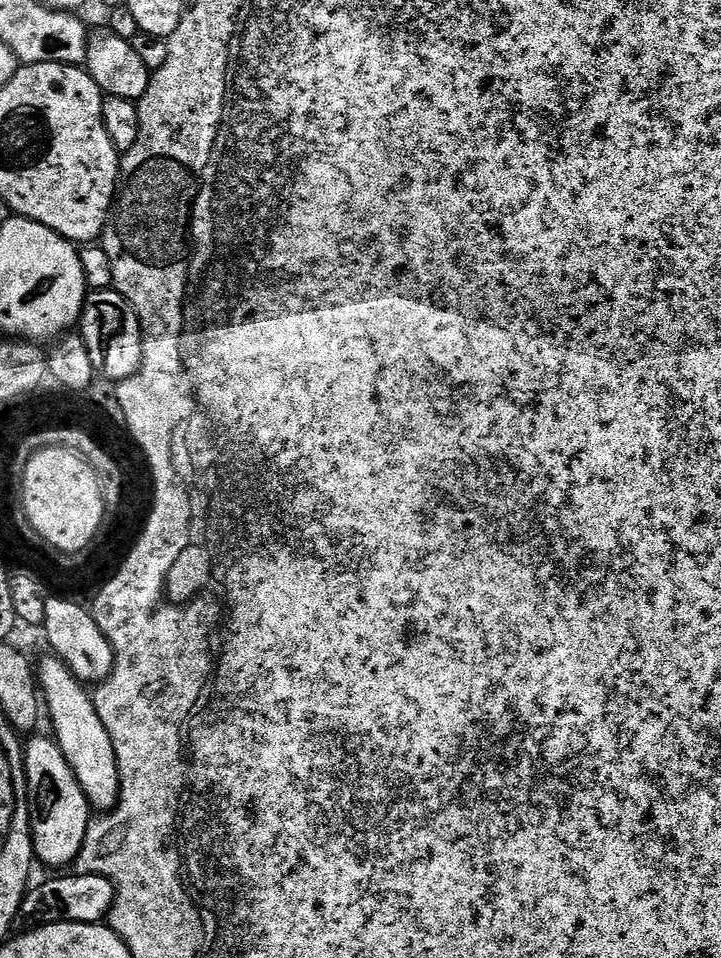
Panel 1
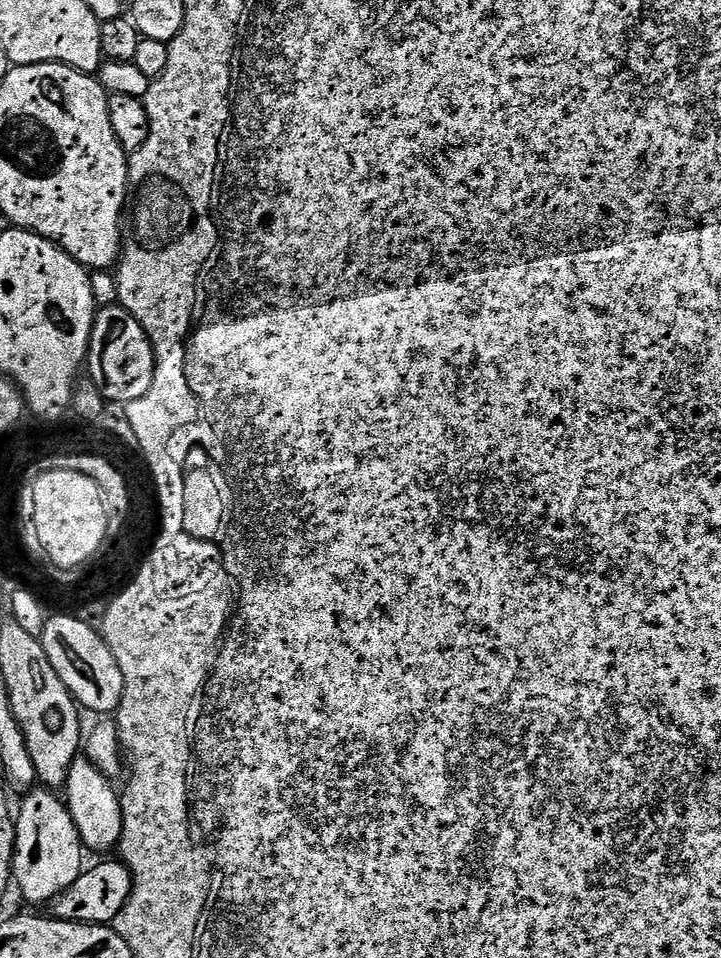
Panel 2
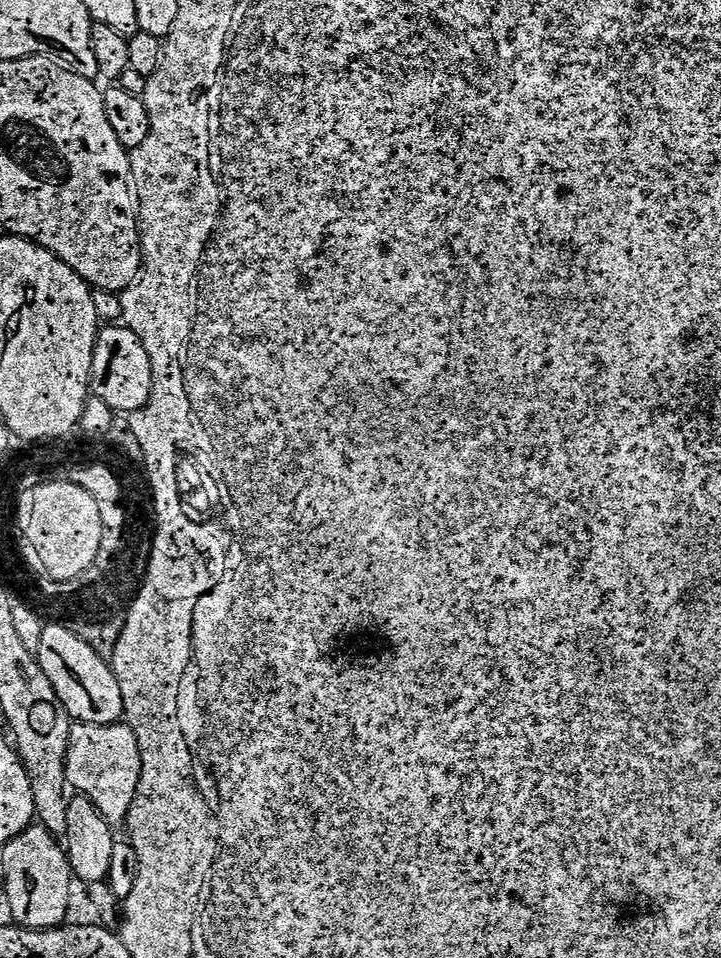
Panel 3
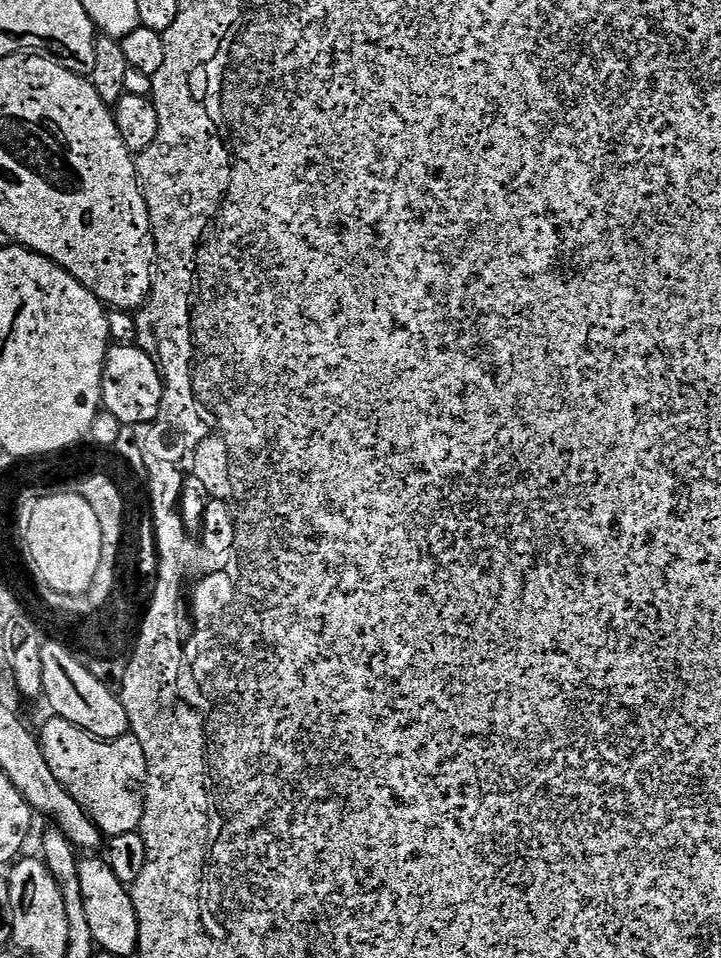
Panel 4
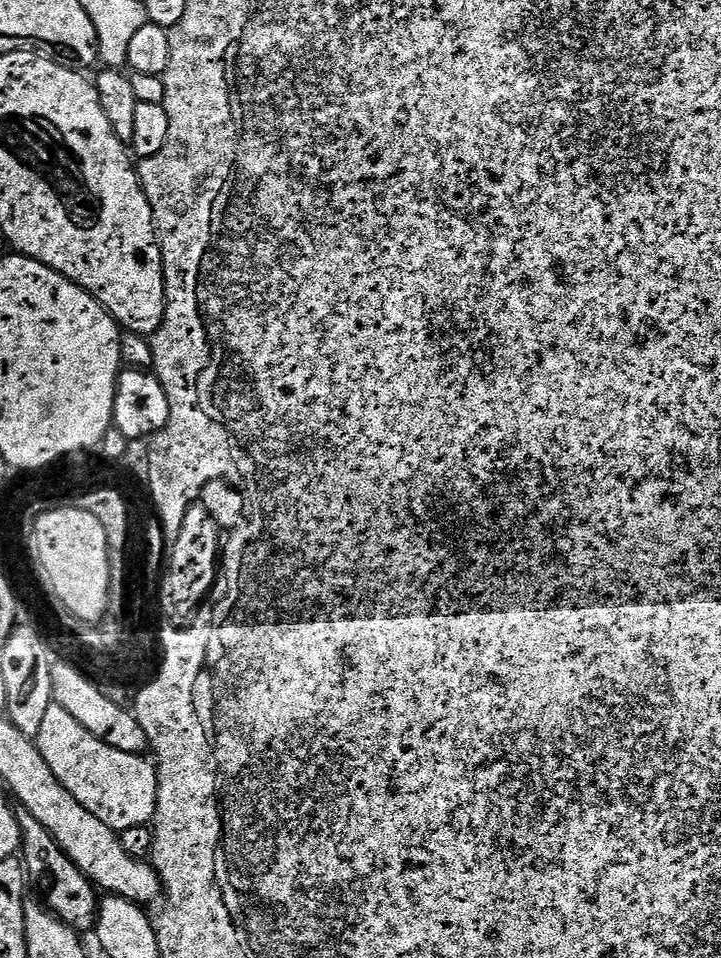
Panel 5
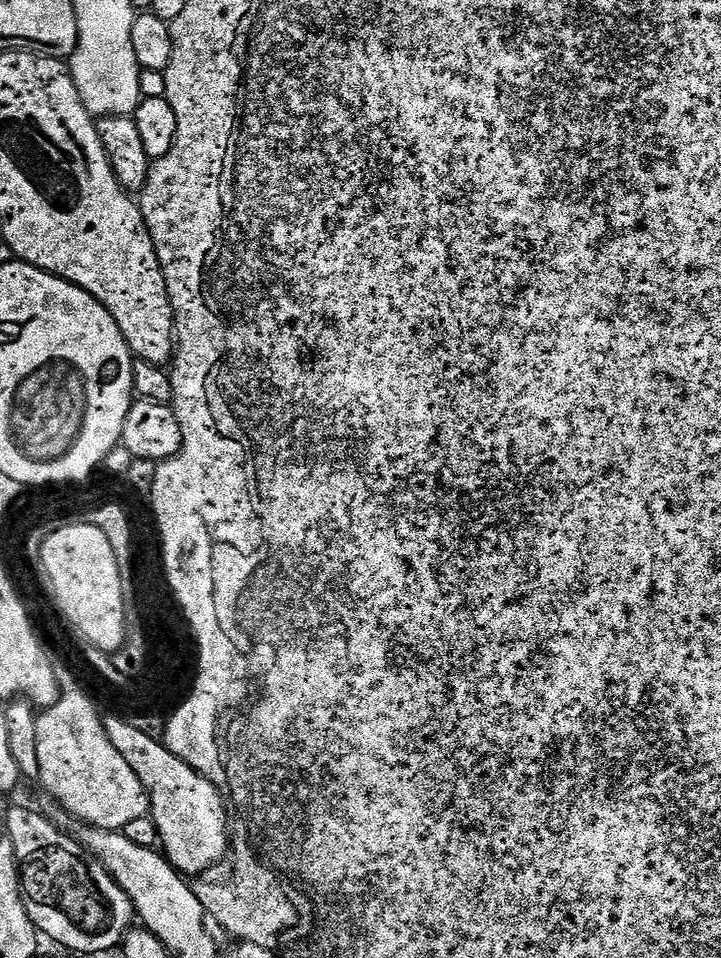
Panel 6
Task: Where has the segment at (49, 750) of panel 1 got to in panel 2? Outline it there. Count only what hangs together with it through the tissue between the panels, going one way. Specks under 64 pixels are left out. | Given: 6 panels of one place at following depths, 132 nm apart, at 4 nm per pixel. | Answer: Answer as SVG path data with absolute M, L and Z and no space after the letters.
M36 786L25 796L28 797L14 820L16 848L12 852L12 880L15 891L17 888L24 895L26 903L44 904L63 892L65 895L76 883L86 868L86 849L70 818L67 803L53 789Z

